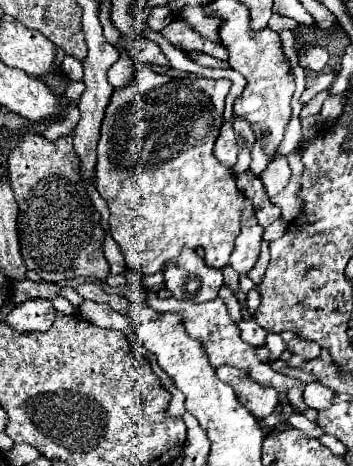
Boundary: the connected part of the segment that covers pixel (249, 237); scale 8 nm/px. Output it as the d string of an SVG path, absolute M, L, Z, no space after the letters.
M244 200L244 226L236 238L236 248L230 256L230 266L238 270L238 274L248 274L248 270L256 264L260 254L260 242L264 228L254 220L256 208L252 200Z

